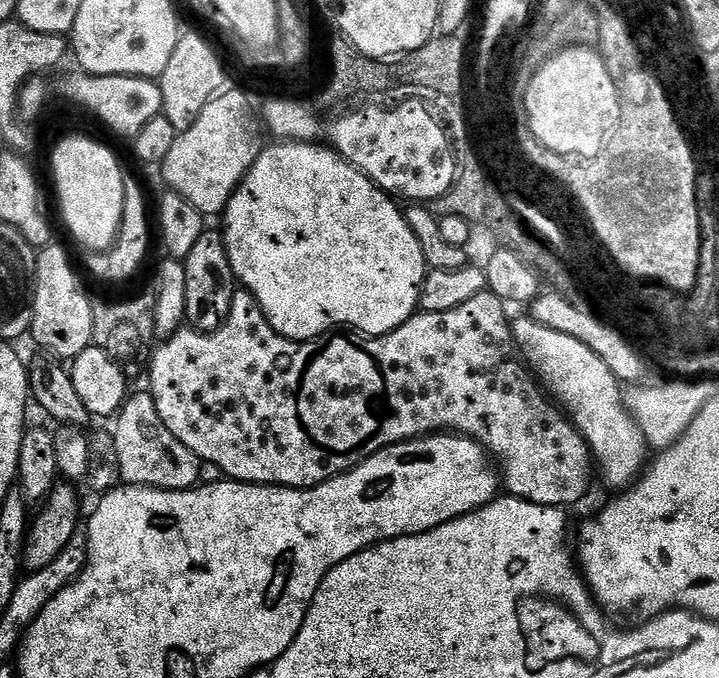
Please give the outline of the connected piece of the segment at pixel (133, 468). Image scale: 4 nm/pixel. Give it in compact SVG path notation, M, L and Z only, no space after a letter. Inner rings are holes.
M135 391L129 395L114 423L116 426L113 426L112 433L115 449L118 450L121 479L125 483L176 491L195 487L199 483L202 462L176 435L167 430L149 391Z

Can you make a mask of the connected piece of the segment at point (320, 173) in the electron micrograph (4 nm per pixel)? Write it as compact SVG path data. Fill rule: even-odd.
M276 142L273 143L273 148L265 147L261 151L260 157L254 162L254 166L249 170L248 173L244 175L244 180L236 188L236 192L230 199L228 199L228 205L224 208L222 213L222 221L224 220L224 226L222 225L222 233L224 236L225 248L228 251L230 266L233 268L233 274L235 279L239 281L241 285L247 291L251 292L252 296L259 302L262 306L262 310L266 314L266 318L270 322L270 326L274 326L274 330L278 334L282 334L286 338L291 340L316 340L322 335L331 333L339 324L345 324L345 329L355 330L360 334L367 334L370 336L384 336L387 332L393 332L398 330L398 326L402 326L411 316L415 316L418 309L420 308L420 295L422 294L422 286L424 285L424 280L427 278L430 271L428 267L428 262L423 256L422 246L419 245L418 238L415 237L414 230L408 225L408 217L402 211L395 199L389 196L388 193L383 192L377 184L372 183L363 172L354 164L349 164L339 152L333 150L331 147L323 146L324 148L319 148L321 145L316 142Z

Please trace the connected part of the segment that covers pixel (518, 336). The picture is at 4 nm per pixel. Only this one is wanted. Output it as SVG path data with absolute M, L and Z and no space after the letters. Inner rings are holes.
M531 318L513 319L511 326L515 347L524 351L527 367L566 409L572 423L588 443L599 471L600 468L604 471L605 482L615 490L627 489L638 474L645 471L650 447L644 440L641 426L628 411L616 375L602 358L598 358L598 354L594 354L594 350L590 350L590 346L578 342L578 338L570 338L570 334L558 334L558 330L550 330Z

